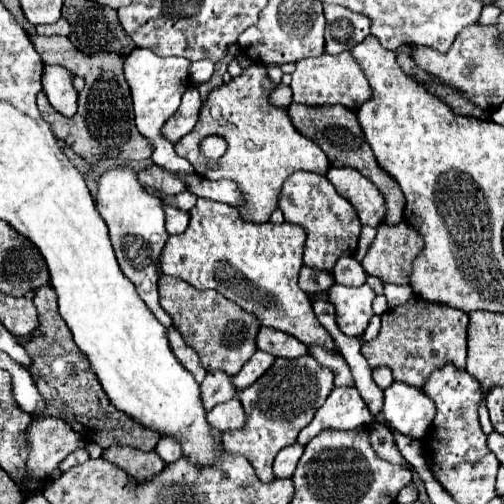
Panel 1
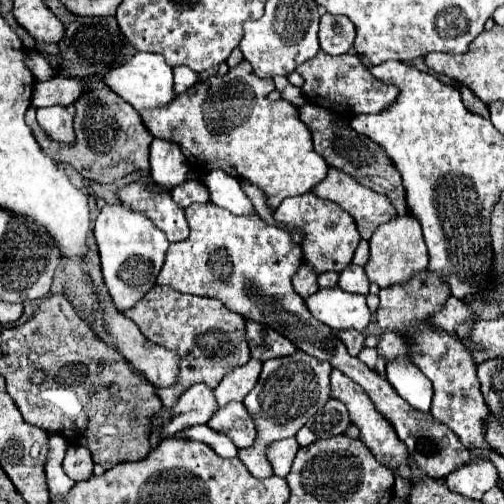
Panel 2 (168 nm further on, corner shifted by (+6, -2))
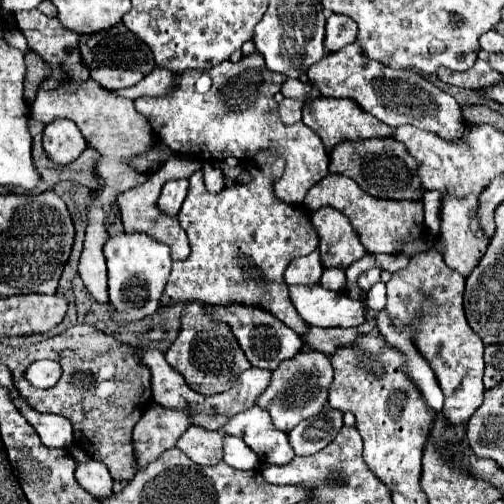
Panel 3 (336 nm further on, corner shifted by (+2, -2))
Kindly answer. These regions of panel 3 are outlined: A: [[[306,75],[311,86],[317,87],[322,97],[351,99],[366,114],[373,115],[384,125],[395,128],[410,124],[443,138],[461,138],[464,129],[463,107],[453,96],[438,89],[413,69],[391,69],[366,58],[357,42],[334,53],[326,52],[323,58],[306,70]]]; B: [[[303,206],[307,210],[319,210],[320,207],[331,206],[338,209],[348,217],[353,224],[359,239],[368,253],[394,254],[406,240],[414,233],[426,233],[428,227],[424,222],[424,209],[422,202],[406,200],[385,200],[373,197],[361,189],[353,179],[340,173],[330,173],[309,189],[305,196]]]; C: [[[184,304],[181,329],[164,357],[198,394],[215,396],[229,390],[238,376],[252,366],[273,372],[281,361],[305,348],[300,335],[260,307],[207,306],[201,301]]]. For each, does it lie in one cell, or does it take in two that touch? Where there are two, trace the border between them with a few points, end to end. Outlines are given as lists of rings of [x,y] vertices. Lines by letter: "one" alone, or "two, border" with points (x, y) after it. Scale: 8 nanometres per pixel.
A: one
B: one
C: two, border (209, 306), (208, 308), (212, 313), (228, 325), (251, 366)

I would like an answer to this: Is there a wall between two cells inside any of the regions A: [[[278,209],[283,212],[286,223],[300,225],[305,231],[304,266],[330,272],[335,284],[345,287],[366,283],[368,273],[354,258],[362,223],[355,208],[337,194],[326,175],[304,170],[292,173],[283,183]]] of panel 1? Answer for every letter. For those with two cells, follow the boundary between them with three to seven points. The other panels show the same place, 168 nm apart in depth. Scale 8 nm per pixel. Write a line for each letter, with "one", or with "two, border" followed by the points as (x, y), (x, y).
A: two, border (353, 256), (341, 256), (334, 263), (330, 271)

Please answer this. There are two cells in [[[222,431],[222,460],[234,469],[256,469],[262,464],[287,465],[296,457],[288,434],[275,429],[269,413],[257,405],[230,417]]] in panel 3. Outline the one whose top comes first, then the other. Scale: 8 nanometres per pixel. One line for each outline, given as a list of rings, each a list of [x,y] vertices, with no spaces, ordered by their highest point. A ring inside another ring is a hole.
[[[257,405],[230,417],[222,431],[240,437],[261,465],[287,465],[296,457],[288,434],[275,429],[269,413]]]
[[[228,433],[222,435],[222,460],[234,469],[241,470],[256,469],[261,465],[257,455],[240,437]]]

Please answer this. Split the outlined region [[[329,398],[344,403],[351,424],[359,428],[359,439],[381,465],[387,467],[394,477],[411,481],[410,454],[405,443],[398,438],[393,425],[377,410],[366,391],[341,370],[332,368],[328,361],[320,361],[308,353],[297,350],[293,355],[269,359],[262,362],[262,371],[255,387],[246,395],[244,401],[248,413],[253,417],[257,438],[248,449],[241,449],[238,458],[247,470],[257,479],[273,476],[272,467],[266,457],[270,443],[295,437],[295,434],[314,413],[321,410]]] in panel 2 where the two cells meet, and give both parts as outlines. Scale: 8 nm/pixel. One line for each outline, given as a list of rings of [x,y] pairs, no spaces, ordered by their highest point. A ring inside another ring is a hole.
[[[297,350],[293,355],[262,362],[257,383],[242,402],[254,419],[257,438],[251,447],[238,452],[239,460],[253,477],[267,479],[273,476],[272,467],[266,457],[267,446],[285,438],[295,437],[301,426],[325,406],[330,398],[331,373],[332,366],[328,361],[320,361],[301,350]]]
[[[332,368],[330,376],[330,398],[337,399],[344,403],[351,419],[351,424],[359,428],[359,439],[368,447],[369,451],[381,465],[387,467],[394,477],[401,477],[405,481],[411,481],[410,454],[406,450],[405,443],[398,438],[393,425],[377,410],[366,391],[362,390],[359,384],[353,379],[344,375],[341,370]]]

